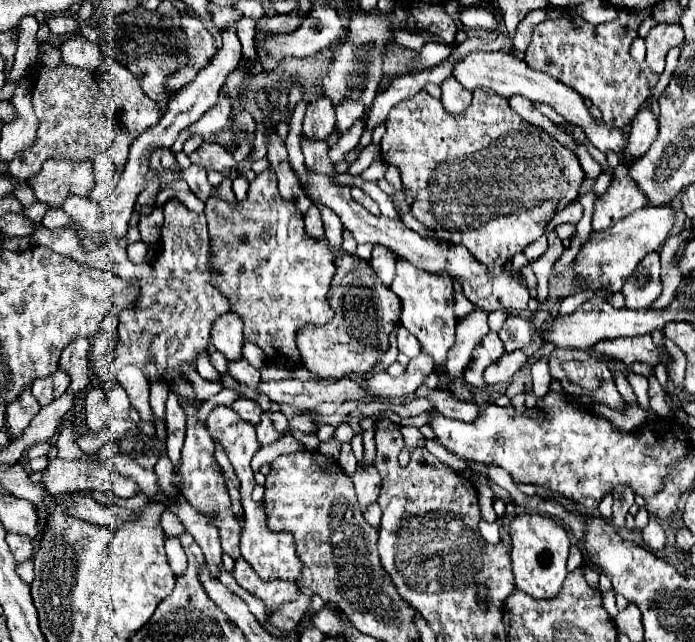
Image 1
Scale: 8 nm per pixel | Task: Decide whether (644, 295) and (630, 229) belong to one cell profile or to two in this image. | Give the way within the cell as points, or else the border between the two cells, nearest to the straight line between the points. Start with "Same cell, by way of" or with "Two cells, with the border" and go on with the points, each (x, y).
Two cells, with the border (621, 292), (627, 279), (634, 273), (639, 261), (653, 251), (659, 252)

